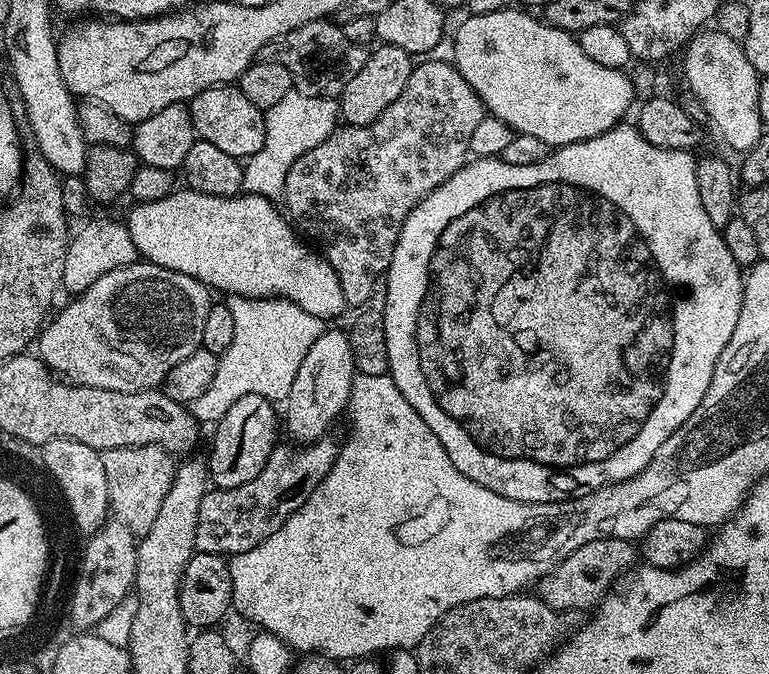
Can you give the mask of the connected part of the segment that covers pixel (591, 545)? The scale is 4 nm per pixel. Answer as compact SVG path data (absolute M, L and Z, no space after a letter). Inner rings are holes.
M607 536L594 542L586 542L586 546L578 546L574 554L566 557L539 581L540 599L561 614L573 614L572 612L578 611L579 608L595 609L608 595L612 585L637 563L637 545L624 539L620 536Z

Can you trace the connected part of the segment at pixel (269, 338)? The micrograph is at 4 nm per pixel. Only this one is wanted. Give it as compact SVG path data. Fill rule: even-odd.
M232 296L227 305L230 314L234 314L234 339L218 358L220 365L214 382L210 382L210 390L206 390L202 398L194 398L190 406L192 417L204 426L219 422L226 410L230 410L238 398L246 398L246 394L258 394L273 402L287 398L298 366L302 366L302 358L306 358L306 350L310 350L326 330L325 321L306 314L302 306L289 300Z

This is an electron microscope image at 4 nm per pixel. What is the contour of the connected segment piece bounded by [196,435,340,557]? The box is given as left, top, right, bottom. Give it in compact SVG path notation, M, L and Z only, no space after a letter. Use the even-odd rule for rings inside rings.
M331 435L323 436L303 450L297 450L291 443L277 443L258 478L242 482L242 486L213 487L205 492L198 514L196 552L218 552L234 557L266 542L270 534L278 534L290 514L297 512L306 498L314 494L318 482L330 474L340 453L340 444L332 439Z

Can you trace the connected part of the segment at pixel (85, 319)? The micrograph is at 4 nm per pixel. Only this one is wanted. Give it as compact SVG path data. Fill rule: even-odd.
M137 262L110 270L45 323L38 337L38 355L57 377L73 384L119 392L159 389L170 370L202 346L206 314L210 314L214 303L213 297L208 295L208 285L186 274L178 274L178 270L166 270L157 264Z

